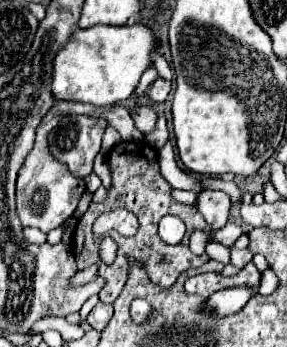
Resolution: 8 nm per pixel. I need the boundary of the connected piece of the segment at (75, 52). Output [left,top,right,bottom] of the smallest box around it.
[51,23,155,107]

